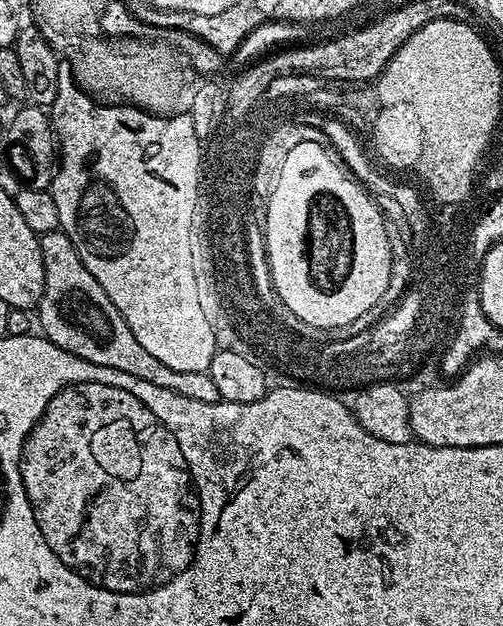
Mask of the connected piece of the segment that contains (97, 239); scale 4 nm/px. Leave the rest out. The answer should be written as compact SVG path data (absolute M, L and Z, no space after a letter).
M63 64L60 68L60 88L56 92L56 100L52 107L52 125L56 135L56 146L60 151L60 161L54 172L54 181L49 189L50 195L56 200L56 208L60 208L60 229L76 244L76 252L80 260L84 260L84 268L96 276L100 288L108 292L108 300L116 304L120 316L132 328L132 336L140 340L140 344L160 364L168 364L168 368L176 368L176 372L207 372L212 364L212 356L215 352L215 343L211 325L200 308L199 297L196 292L196 275L190 272L190 216L192 207L192 195L194 185L201 180L203 151L202 144L197 138L193 122L187 115L155 116L145 114L144 111L134 106L104 106L78 89L74 85L74 77L70 75L69 65Z

